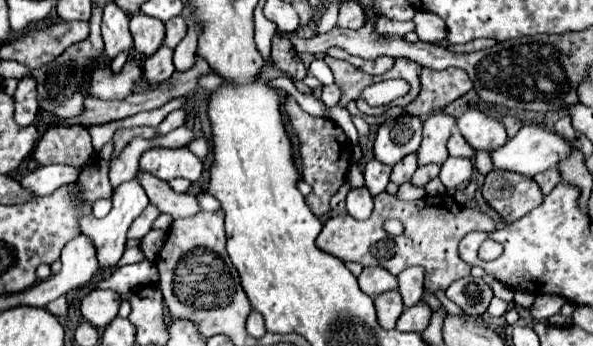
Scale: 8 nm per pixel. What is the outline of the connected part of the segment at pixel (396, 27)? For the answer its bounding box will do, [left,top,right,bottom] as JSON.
[377,17,415,35]

